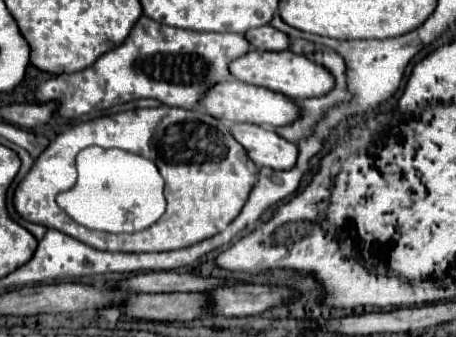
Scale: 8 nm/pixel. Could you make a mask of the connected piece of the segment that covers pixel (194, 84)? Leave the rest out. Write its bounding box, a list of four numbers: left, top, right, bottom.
[36,16,250,118]

